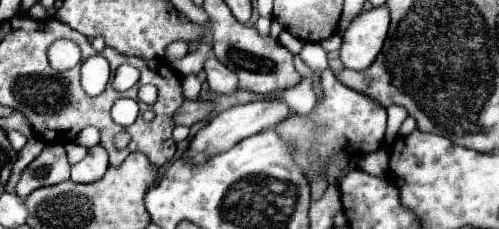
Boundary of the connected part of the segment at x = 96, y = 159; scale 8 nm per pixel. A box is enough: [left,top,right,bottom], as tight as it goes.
[72,145,108,183]

